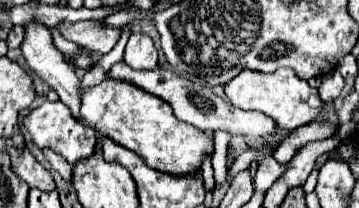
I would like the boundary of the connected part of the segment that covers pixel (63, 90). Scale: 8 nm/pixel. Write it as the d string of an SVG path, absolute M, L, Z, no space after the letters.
M31 21L31 23L25 23L25 39L21 43L21 51L23 51L23 57L27 61L27 65L51 87L57 91L59 99L71 109L71 113L75 115L75 119L81 119L79 117L79 75L77 75L77 69L67 61L67 57L55 49L53 45L53 37L51 37L51 29L43 23L37 23L37 21Z

